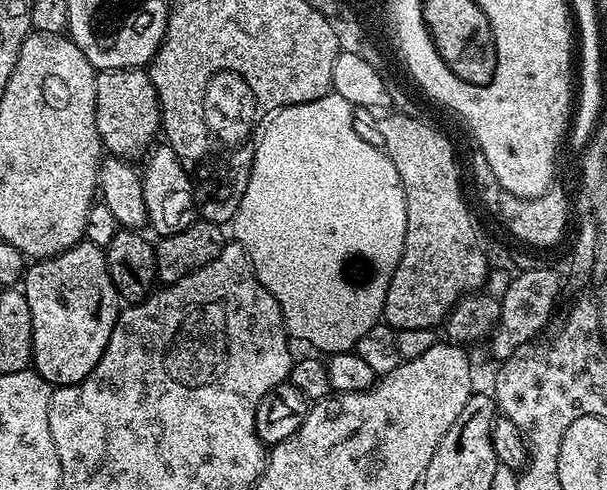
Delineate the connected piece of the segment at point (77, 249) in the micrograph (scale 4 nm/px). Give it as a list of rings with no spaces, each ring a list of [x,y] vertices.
[[[83,239],[81,244],[73,244],[58,256],[34,260],[24,273],[24,291],[28,310],[32,312],[33,371],[41,374],[52,386],[78,384],[88,378],[108,346],[108,338],[120,311],[120,297],[108,274],[105,251],[91,240]]]

